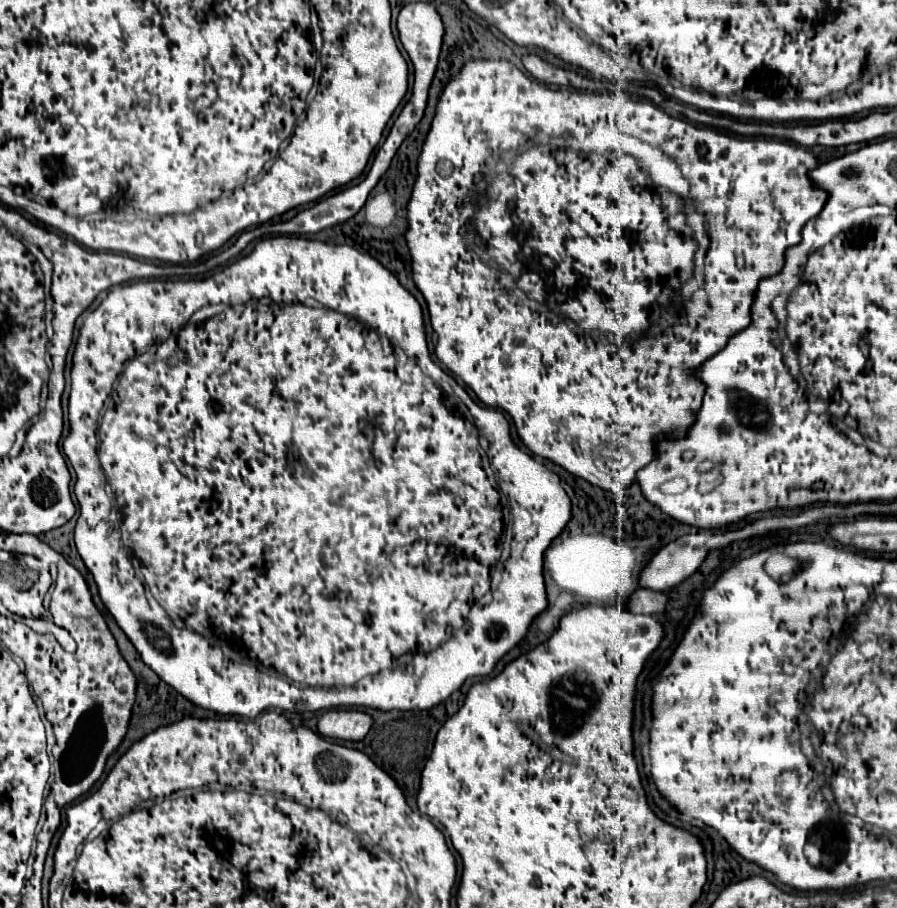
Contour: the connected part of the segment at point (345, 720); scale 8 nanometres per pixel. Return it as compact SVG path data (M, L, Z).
M330 710L326 712L316 730L322 736L336 738L336 740L362 740L372 726L372 718L360 710Z

